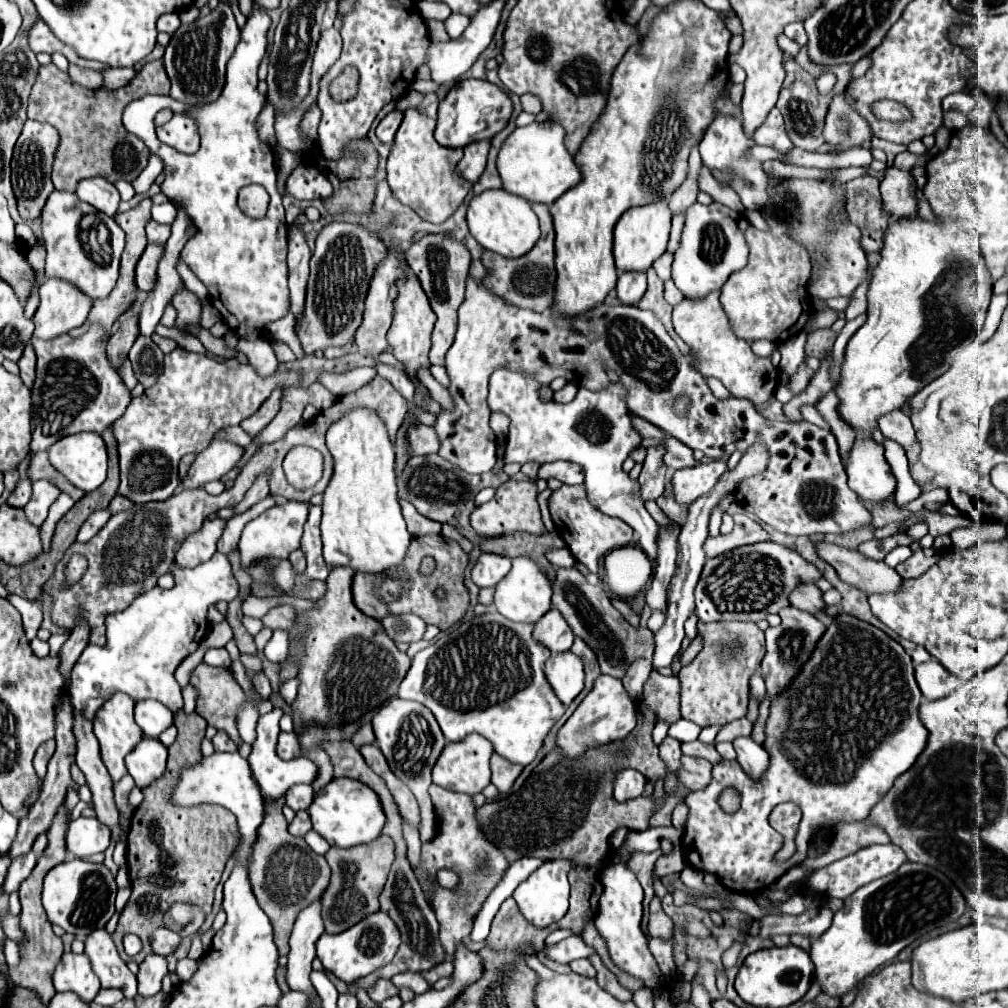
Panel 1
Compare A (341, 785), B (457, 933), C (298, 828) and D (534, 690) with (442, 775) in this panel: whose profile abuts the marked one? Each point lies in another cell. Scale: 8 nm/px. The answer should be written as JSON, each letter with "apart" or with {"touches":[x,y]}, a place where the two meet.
{"A":"apart","B":{"touches":[452,790]},"C":"apart","D":{"touches":[478,734]}}

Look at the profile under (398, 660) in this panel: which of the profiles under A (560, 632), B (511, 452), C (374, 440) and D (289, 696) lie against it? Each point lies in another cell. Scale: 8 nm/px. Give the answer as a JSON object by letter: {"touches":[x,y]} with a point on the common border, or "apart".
{"A":"apart","B":"apart","C":{"touches":[344,566]},"D":{"touches":[298,690]}}

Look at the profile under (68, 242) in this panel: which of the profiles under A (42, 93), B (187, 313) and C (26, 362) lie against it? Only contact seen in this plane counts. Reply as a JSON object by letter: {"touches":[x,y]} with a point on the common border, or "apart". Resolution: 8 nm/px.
{"A":{"touches":[65,191]},"B":"apart","C":"apart"}

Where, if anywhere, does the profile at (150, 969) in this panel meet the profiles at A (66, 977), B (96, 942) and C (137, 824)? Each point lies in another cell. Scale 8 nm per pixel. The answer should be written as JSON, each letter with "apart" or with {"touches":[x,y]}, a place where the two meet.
{"A":"apart","B":{"touches":[137,983]},"C":{"touches":[145,958]}}

